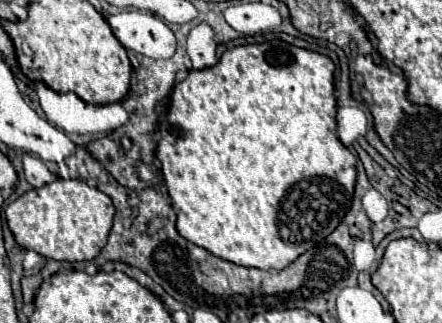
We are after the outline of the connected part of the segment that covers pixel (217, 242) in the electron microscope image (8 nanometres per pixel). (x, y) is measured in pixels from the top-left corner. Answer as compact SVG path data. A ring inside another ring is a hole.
M271 40L263 44L245 44L225 50L221 60L205 70L191 70L183 82L177 82L169 94L169 112L165 122L159 124L159 142L157 142L157 158L161 162L161 176L173 200L173 210L177 212L177 230L189 242L209 250L211 254L239 264L253 266L261 270L283 270L303 252L313 248L317 242L327 238L339 222L345 218L351 208L351 198L357 182L357 158L345 148L337 136L337 100L333 94L333 72L335 64L329 56L323 56L313 50L297 48L283 40Z

